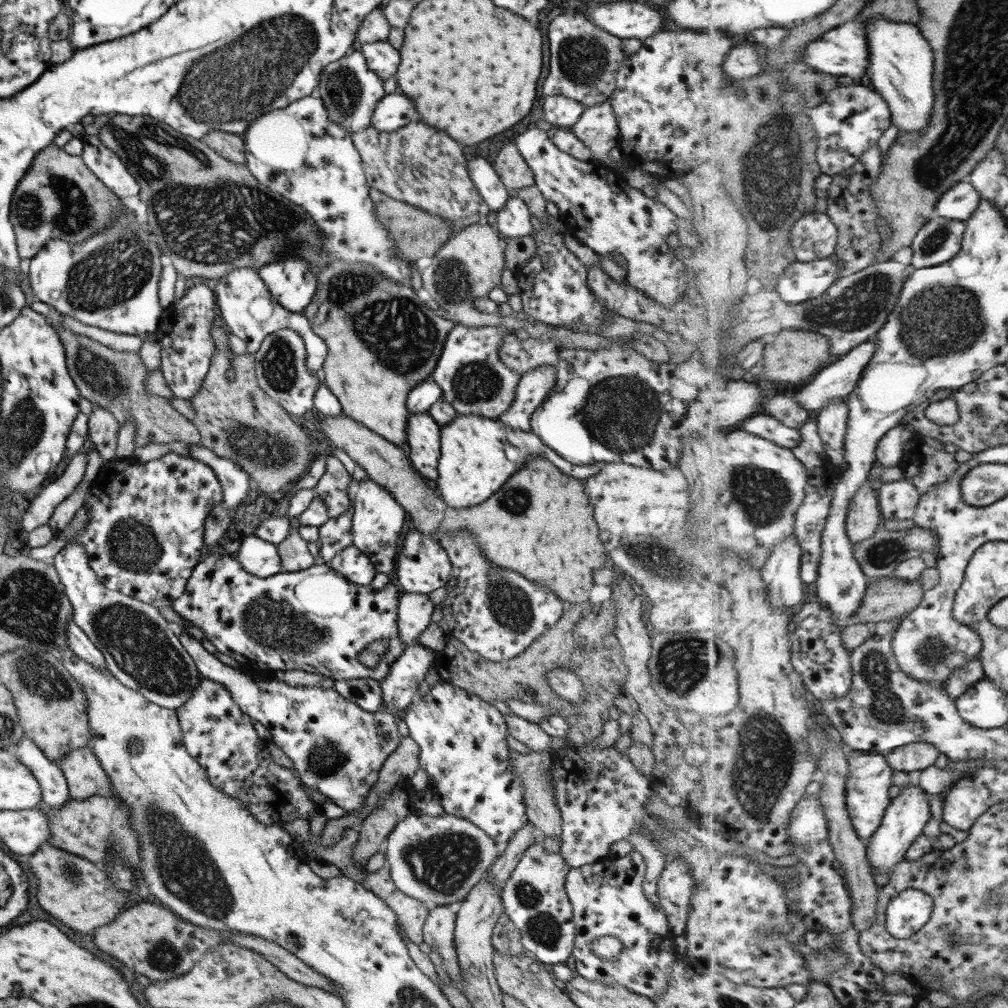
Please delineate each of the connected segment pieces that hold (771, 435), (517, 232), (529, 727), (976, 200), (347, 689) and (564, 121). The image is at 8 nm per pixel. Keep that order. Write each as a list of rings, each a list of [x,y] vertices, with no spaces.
[[[765,412],[755,415],[755,418],[749,418],[740,427],[755,436],[775,441],[775,444],[782,445],[785,448],[793,449],[802,440],[799,429],[791,428],[778,417],[767,415]]]
[[[510,196],[506,203],[495,213],[495,224],[491,226],[501,242],[507,238],[523,238],[532,232],[531,215],[527,205],[515,196]]]
[[[513,713],[503,715],[503,726],[511,738],[524,744],[531,752],[548,752],[550,737],[539,729],[538,724],[532,724],[514,716]]]
[[[962,181],[955,184],[953,190],[949,190],[941,196],[937,204],[936,216],[951,220],[968,221],[978,210],[981,202],[982,195],[974,187],[974,184]]]
[[[372,678],[332,680],[333,690],[345,700],[354,702],[366,712],[381,711],[384,706],[380,695],[380,681]]]
[[[561,95],[546,96],[543,99],[543,120],[561,129],[573,126],[583,111],[582,104]]]

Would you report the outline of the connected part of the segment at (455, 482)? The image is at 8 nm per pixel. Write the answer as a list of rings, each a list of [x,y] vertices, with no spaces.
[[[456,414],[455,418],[440,427],[440,449],[436,464],[436,487],[442,501],[450,508],[463,509],[479,505],[487,500],[503,482],[527,459],[542,456],[563,474],[583,481],[598,473],[599,464],[575,465],[567,462],[555,451],[547,448],[530,430],[515,430],[495,418],[478,414]]]

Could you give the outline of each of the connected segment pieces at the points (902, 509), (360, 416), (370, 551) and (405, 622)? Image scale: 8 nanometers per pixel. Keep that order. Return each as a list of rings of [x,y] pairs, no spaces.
[[[905,478],[885,479],[878,491],[883,519],[914,519],[922,495],[918,488]]]
[[[337,260],[317,272],[315,279],[317,290],[303,314],[310,321],[311,330],[326,344],[327,352],[321,369],[324,385],[338,400],[347,418],[399,446],[406,440],[407,393],[430,377],[447,333],[456,323],[445,320],[421,302],[409,284],[391,282],[371,266]]]
[[[361,479],[352,496],[353,514],[350,522],[352,545],[371,561],[375,572],[389,574],[394,569],[395,555],[399,545],[397,538],[401,534],[401,524],[405,512],[382,486],[371,479]]]
[[[401,593],[396,612],[396,627],[399,640],[405,647],[415,644],[417,636],[429,626],[433,608],[431,596]]]

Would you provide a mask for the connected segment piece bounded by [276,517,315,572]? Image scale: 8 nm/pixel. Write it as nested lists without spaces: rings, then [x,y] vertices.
[[[288,517],[290,524],[287,536],[276,544],[279,555],[280,572],[297,572],[313,566],[314,558],[306,547],[306,542],[299,536],[300,522],[297,517]]]

